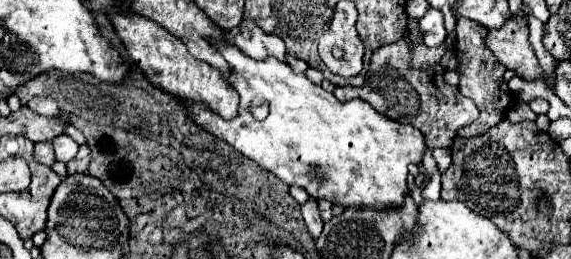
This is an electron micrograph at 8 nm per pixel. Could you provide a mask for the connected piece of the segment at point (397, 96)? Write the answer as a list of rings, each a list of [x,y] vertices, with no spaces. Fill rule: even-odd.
[[[397,41],[393,45],[383,45],[371,57],[369,71],[365,75],[363,87],[337,87],[335,97],[339,101],[363,99],[377,113],[391,117],[393,121],[401,121],[417,127],[429,149],[435,147],[451,147],[457,129],[473,123],[479,117],[479,109],[471,99],[461,97],[457,87],[451,87],[443,79],[445,69],[441,65],[435,67],[435,81],[429,71],[411,71],[409,69],[409,45],[405,41]]]

